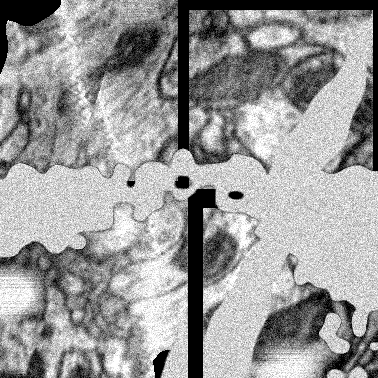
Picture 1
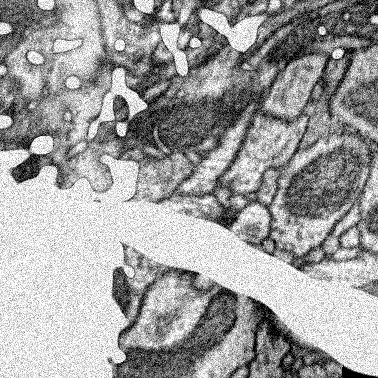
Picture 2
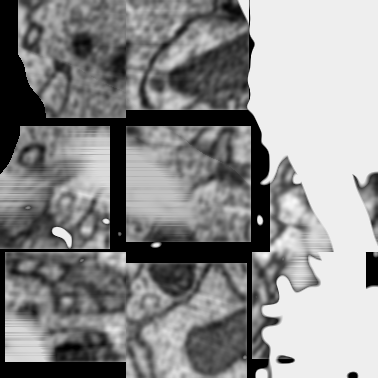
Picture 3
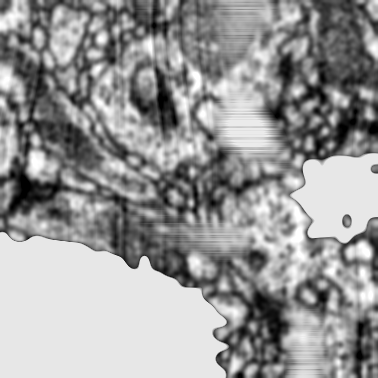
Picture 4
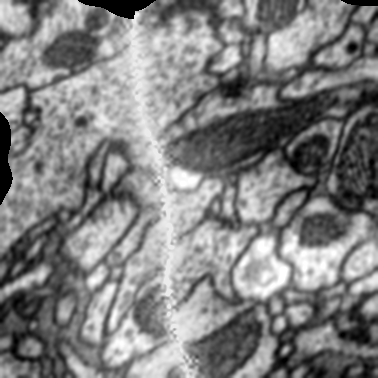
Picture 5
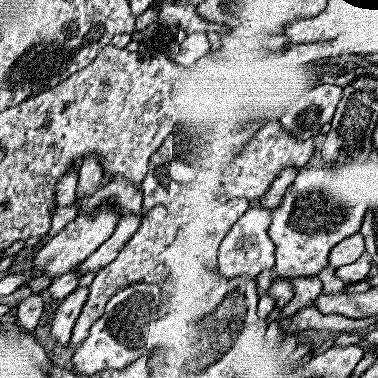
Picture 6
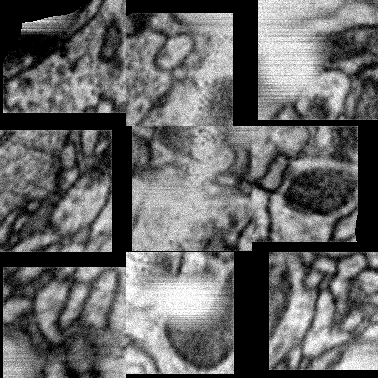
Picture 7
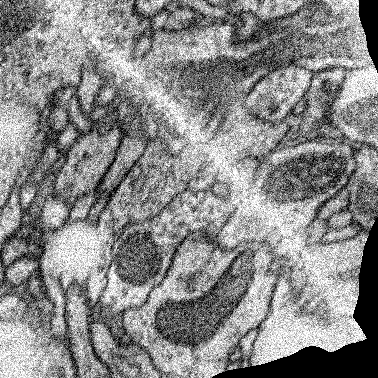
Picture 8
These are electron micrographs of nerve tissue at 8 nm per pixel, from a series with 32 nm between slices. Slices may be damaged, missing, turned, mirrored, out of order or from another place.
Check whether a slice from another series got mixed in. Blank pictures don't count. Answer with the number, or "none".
4

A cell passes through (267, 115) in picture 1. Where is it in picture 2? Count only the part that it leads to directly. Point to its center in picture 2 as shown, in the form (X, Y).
(267, 146)

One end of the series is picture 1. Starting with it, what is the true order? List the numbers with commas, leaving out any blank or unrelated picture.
1, 3, 5, 6, 7, 8, 2

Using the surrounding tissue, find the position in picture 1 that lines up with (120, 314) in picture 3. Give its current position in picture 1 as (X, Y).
(110, 335)

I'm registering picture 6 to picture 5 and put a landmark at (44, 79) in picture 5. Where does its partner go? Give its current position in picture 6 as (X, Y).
(13, 96)

